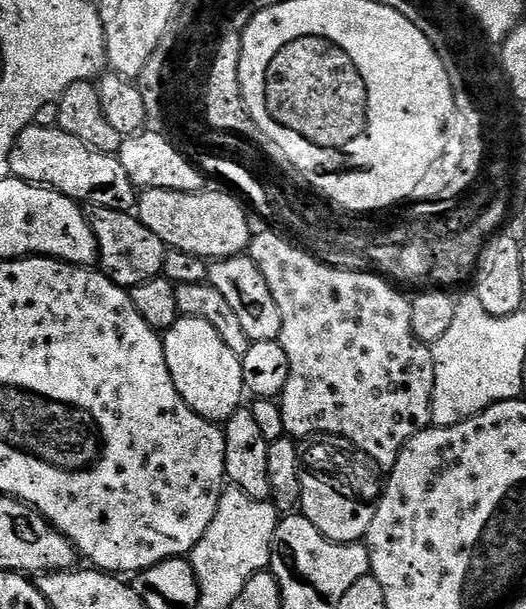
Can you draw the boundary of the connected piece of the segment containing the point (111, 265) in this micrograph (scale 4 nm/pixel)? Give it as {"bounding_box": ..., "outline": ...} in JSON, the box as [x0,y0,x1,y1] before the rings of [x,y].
{"bounding_box":[90,208,165,288],"outline":[[[96,208],[91,211],[90,221],[99,269],[111,282],[131,288],[163,275],[165,244],[154,236],[154,232],[150,232],[150,228],[146,228],[146,224],[140,222],[135,213]]]}

